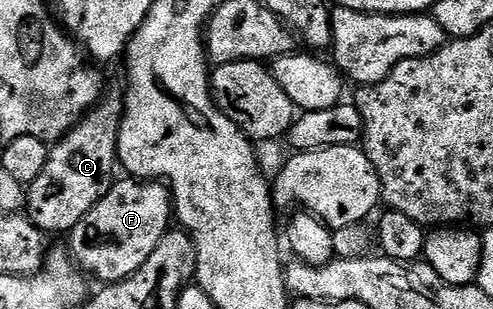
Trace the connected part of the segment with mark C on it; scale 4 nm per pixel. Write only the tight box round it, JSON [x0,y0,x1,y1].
[26,88,124,235]

